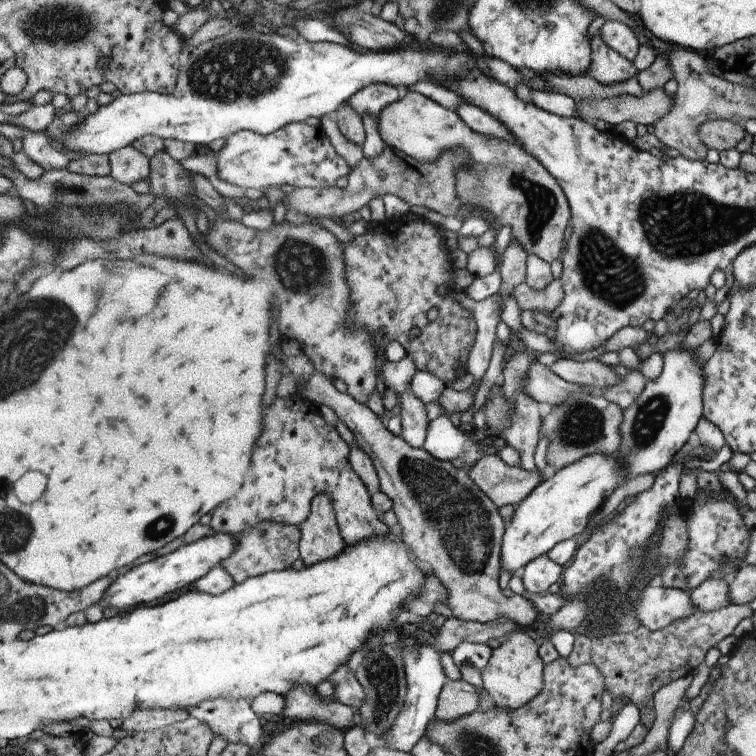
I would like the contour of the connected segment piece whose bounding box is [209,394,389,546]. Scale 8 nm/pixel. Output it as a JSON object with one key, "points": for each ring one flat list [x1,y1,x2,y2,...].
{"points":[[301,394,285,400,277,398,277,402,267,408,265,430,267,434,263,436,263,444,259,444,259,452,255,452,255,462,251,472,247,472,243,492,227,500,209,524,215,532,237,536,263,522,279,522,299,528,311,516,315,498,329,492,335,500,339,526,349,546,389,534,389,526,377,516,371,490,351,464,349,444,321,418,317,402,311,402]]}

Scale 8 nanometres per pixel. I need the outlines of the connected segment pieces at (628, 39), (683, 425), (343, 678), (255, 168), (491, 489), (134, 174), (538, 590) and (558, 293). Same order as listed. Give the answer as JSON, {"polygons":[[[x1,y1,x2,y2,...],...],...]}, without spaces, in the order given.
{"polygons":[[[607,20,607,22,601,26,599,34,601,34,603,42,605,42,611,50,619,52,619,54,621,54,623,58,627,58,629,62,635,60,641,42,639,42,639,38,637,38,637,34,635,34,635,30,633,30,631,26,623,24,623,22,617,22,617,20]],[[675,348,663,354,661,376,657,380,647,380,639,400,623,410,623,424,619,426,623,442,615,456,627,472,627,480,665,468,681,446,687,444,687,436,695,430,699,418,703,418,703,388,703,366,695,362,691,350]],[[343,666,339,672,331,676,331,682,335,684,335,696,341,704,361,710,367,702,367,688,359,682,357,674,353,674,347,666]],[[297,122,297,124,289,124,287,128,281,128,279,132,271,134,271,136,263,136,259,132,239,132,237,136,231,136,225,142,225,148,219,152,219,178,229,182,231,186,239,186,239,188,257,188,257,190,267,190,269,186,277,186,281,188,283,184,291,184,299,190,317,190,317,188,335,188,337,180,343,176,351,176,355,174,353,166,339,154,339,150,335,148,335,144,331,142,329,134,321,128,321,126,311,126,307,122]],[[485,454,473,468,467,470,473,482,483,488,483,492,487,492,497,506,517,506,543,482,543,478,551,474,551,470,541,474,537,468,527,472,517,466,507,466,497,458,497,454]],[[131,144,131,146,111,154,111,168,113,168,115,180,131,186,131,184,151,176,151,158,147,158,143,152,139,152]],[[537,556,535,560,531,560,519,572,519,576,521,576,521,582,523,582,523,586,525,586,527,592,531,592,531,594,543,594,553,582,561,582,563,568,559,564,555,564,547,556]],[[551,280,543,290,533,290,527,282,521,282,511,292,521,310,539,310,541,314,553,314,563,300,563,284,561,280]]]}

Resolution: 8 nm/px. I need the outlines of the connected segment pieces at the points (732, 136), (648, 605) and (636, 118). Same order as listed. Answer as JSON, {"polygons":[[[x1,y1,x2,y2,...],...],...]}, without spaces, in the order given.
{"polygons":[[[707,120,697,130,699,140,707,146,707,150,729,150,737,148,741,138,745,136,743,124,731,122,731,120]],[[647,586,641,598,633,596,633,616,639,618,639,624,647,630,661,630,677,620,687,620,697,612,689,592,685,590,667,590,661,586]],[[663,88,643,92,641,96,619,96,611,100,579,100,577,110,581,114,579,120,583,122,597,122,605,120,613,128,623,122,631,120,635,124,655,124,673,108,675,98,665,94]]]}

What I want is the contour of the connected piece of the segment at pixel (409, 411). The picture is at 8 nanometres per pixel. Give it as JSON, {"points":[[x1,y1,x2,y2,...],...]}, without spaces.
{"points":[[411,390,401,396,403,400,403,438,413,444,415,448,425,448,427,436,429,436,429,418,425,402,419,400]]}

